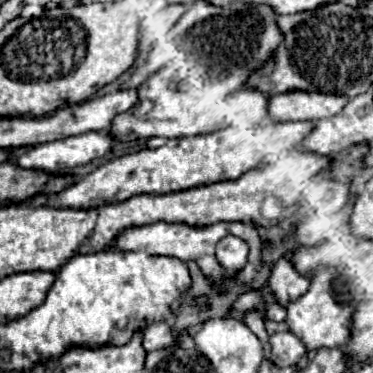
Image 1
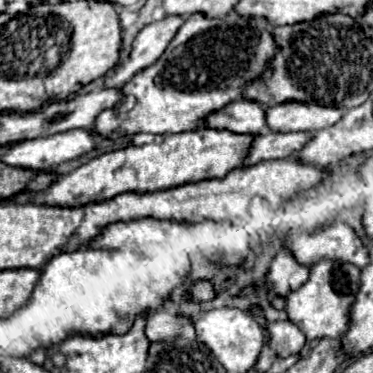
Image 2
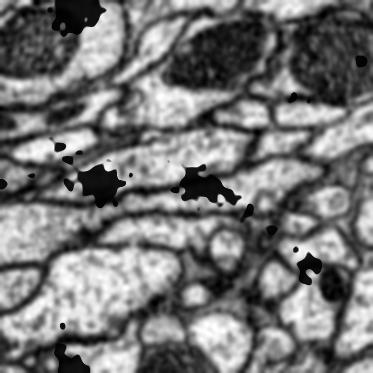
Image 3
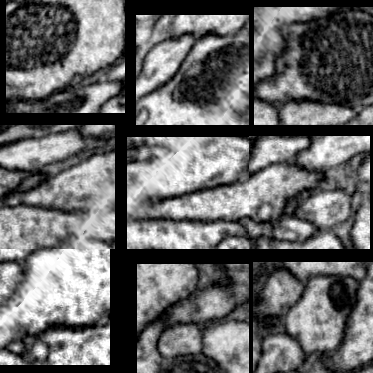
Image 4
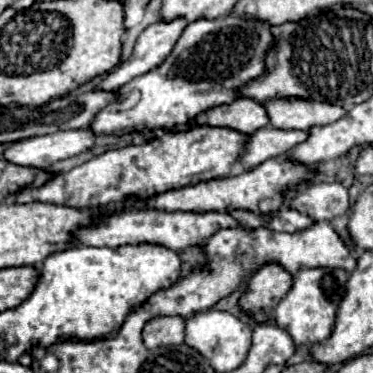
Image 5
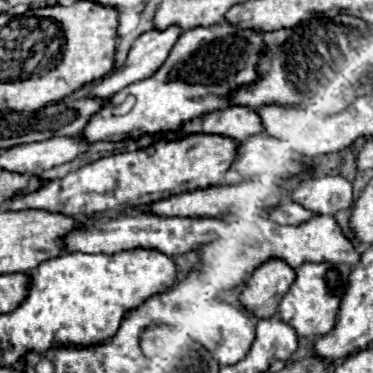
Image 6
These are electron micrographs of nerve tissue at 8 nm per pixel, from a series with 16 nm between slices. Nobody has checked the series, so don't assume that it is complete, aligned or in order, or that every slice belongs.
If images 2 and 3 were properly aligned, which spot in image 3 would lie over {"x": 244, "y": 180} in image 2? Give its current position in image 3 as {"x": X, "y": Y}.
{"x": 252, "y": 176}

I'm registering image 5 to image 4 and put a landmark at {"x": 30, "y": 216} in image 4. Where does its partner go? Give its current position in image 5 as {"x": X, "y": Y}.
{"x": 44, "y": 212}

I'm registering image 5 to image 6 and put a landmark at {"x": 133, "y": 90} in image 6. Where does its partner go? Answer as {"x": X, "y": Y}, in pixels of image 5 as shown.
{"x": 138, "y": 84}

